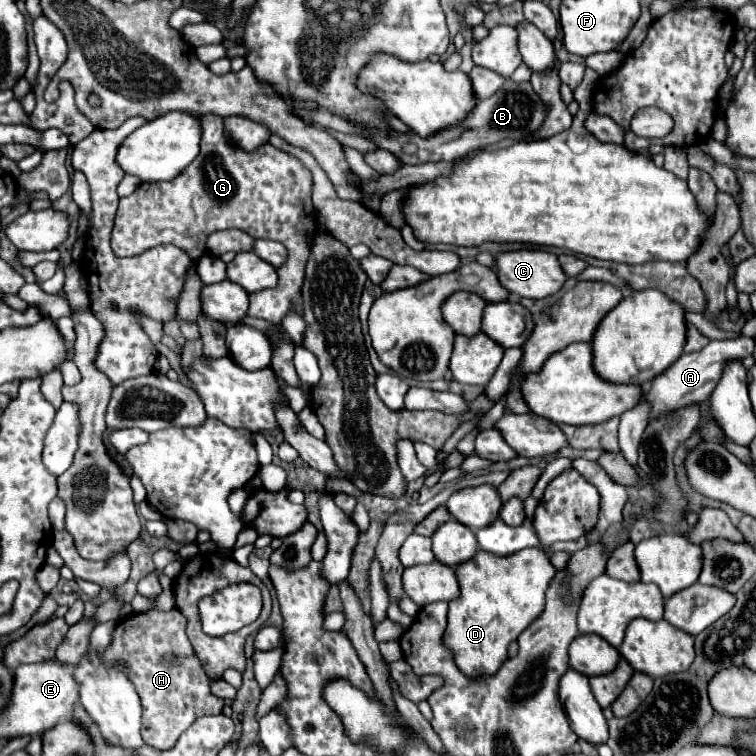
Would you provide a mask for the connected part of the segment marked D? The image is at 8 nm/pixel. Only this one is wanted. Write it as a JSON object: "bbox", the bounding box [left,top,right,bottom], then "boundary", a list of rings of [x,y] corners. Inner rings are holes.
{"bbox":[443,549,557,679],"boundary":[[[523,549],[509,557],[495,557],[487,555],[485,551],[477,551],[473,559],[467,563],[461,563],[455,571],[461,595],[453,601],[449,601],[449,615],[447,615],[447,629],[443,635],[443,647],[447,647],[453,653],[455,665],[463,675],[469,679],[479,679],[485,675],[495,675],[503,661],[507,659],[507,647],[511,641],[515,641],[543,611],[545,607],[545,591],[551,585],[551,579],[555,577],[557,569],[551,565],[549,557],[541,549]]]}

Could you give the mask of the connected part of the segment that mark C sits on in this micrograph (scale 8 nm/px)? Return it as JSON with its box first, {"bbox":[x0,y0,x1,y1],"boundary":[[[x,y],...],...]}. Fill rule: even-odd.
{"bbox":[495,249,565,299],"boundary":[[[519,249],[519,251],[503,251],[495,255],[495,271],[499,281],[509,293],[529,299],[543,299],[555,295],[565,283],[565,273],[559,267],[557,255],[539,249]]]}

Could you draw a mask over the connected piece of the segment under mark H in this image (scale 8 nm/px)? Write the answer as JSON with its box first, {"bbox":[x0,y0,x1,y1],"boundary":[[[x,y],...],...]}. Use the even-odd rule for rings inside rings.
{"bbox":[103,608,223,751],"boundary":[[[173,608],[168,612],[150,610],[133,613],[117,621],[111,635],[111,647],[103,653],[107,667],[127,667],[127,677],[135,685],[143,707],[143,741],[159,751],[171,749],[179,735],[187,731],[197,717],[217,715],[223,709],[223,699],[211,695],[213,679],[203,669],[185,633],[185,617]]]}

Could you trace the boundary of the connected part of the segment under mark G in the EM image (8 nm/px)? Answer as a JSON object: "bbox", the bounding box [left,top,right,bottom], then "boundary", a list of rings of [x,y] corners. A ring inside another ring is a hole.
{"bbox":[111,115,317,325],"boundary":[[[203,115],[201,151],[177,179],[161,183],[141,183],[131,195],[119,199],[111,247],[119,257],[139,255],[153,245],[171,243],[191,259],[199,259],[207,235],[221,229],[241,229],[251,237],[277,239],[287,247],[287,263],[277,269],[279,281],[273,289],[249,295],[249,315],[281,325],[289,311],[303,315],[303,273],[317,233],[317,211],[311,203],[311,173],[289,153],[265,143],[247,153],[233,145],[221,129],[223,119]]]}

